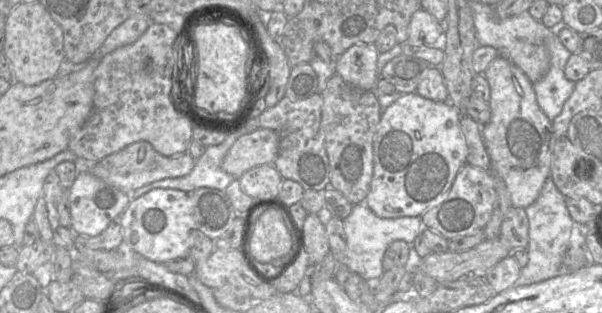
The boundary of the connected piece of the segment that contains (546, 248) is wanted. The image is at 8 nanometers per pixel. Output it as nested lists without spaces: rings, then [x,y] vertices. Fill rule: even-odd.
[[[549,177],[545,181],[538,198],[525,208],[529,222],[528,263],[521,269],[514,286],[530,285],[562,274],[563,257],[570,245],[571,230],[574,223],[566,207],[565,198],[552,178]]]

